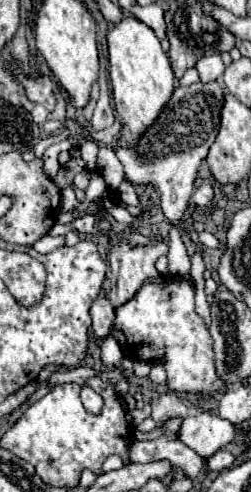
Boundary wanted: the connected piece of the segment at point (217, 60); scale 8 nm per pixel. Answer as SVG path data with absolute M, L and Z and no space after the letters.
M211 55L211 57L201 57L195 63L195 69L199 71L201 81L203 83L209 83L209 81L221 81L225 65L221 61L221 55Z

